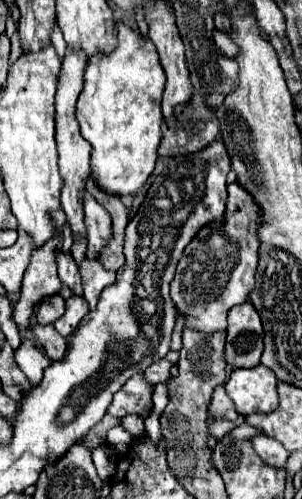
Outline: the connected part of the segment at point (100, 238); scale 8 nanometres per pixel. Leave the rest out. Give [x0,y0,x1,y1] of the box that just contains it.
[83,191,111,259]

